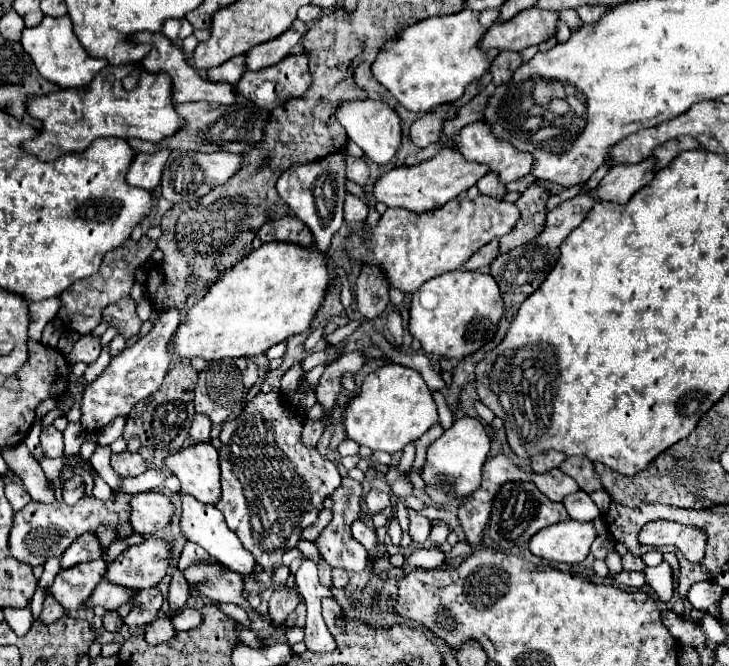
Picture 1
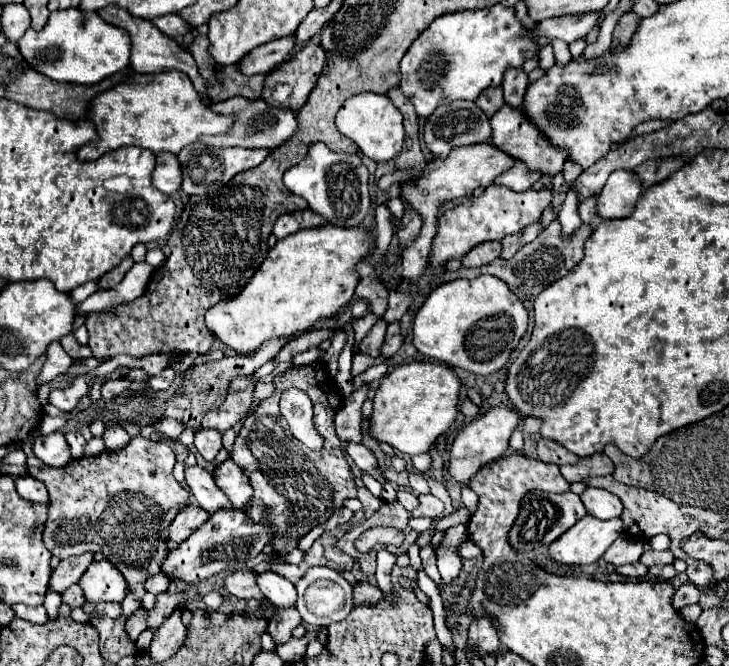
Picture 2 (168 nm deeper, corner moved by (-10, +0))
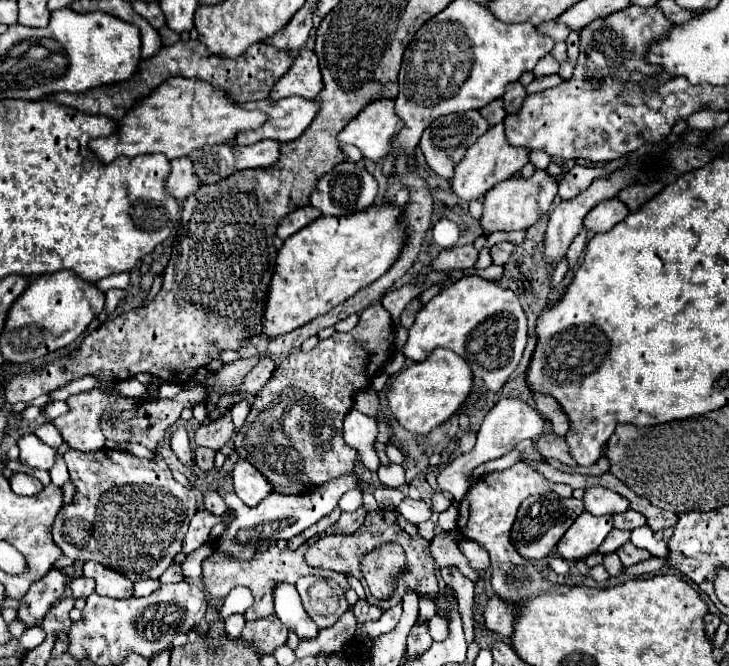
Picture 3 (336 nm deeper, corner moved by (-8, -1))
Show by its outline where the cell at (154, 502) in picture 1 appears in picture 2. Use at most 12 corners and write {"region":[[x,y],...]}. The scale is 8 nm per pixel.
{"region":[[186,505],[170,523],[168,539],[180,543],[210,515]]}

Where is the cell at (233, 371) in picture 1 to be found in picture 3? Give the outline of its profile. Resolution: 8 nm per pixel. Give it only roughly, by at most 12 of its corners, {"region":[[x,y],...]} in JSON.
{"region":[[230,414],[194,434],[196,446],[218,452],[234,434]]}

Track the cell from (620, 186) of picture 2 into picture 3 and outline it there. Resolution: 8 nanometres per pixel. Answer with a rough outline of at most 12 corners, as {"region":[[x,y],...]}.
{"region":[[610,198],[594,206],[584,228],[608,232],[628,216],[628,208]]}

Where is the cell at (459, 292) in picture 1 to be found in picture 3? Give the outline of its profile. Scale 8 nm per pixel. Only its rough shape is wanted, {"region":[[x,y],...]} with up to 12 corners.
{"region":[[460,278],[416,314],[402,354],[468,360],[498,392],[526,348],[508,288]]}

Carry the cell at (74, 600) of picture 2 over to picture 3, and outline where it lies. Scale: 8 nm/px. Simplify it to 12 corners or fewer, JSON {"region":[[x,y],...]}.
{"region":[[74,578],[70,584],[74,598],[94,592],[94,580]]}

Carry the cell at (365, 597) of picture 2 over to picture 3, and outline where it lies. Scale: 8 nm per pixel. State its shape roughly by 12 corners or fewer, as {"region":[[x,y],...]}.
{"region":[[358,600],[352,608],[358,622],[378,620],[382,610]]}

